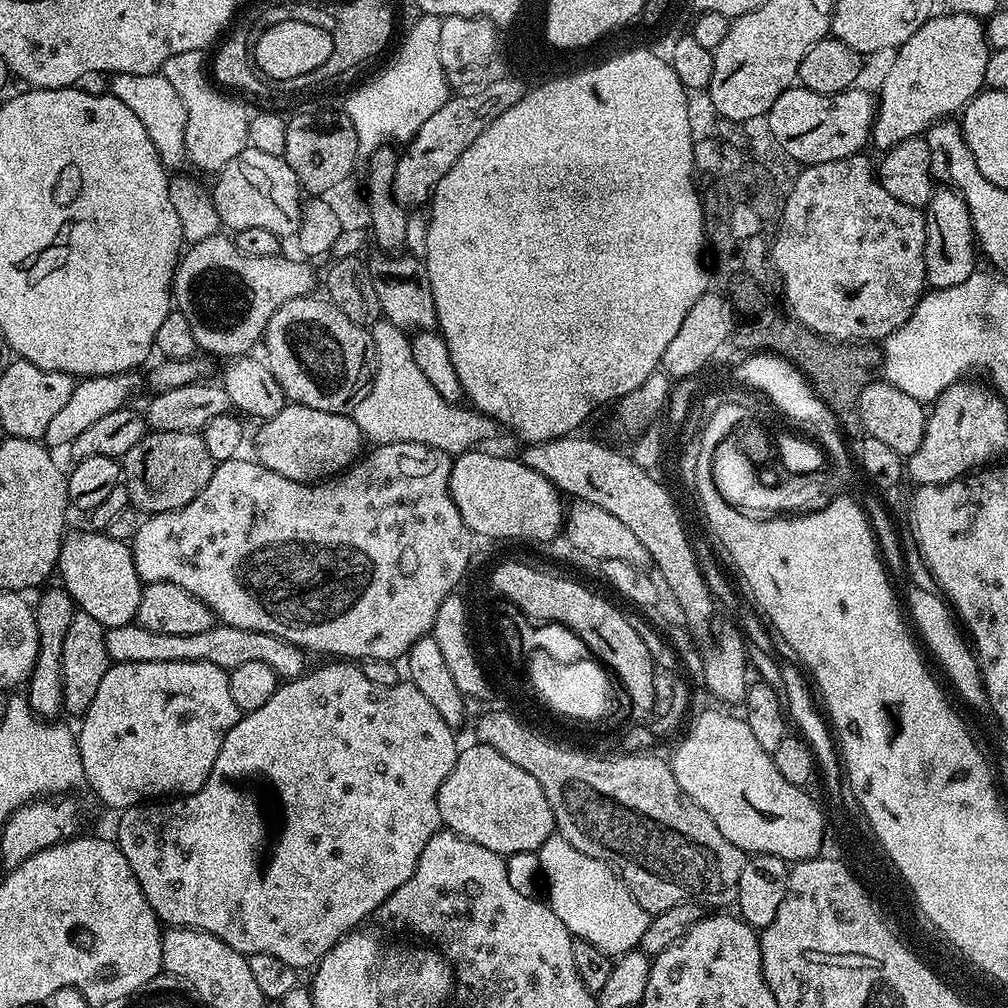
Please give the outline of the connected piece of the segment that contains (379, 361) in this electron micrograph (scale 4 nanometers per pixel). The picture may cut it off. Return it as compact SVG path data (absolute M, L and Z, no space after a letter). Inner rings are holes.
M381 318L371 325L370 331L376 351L374 371L370 387L356 401L350 412L352 421L358 426L361 437L365 441L373 440L371 443L376 446L394 442L418 442L422 446L434 446L455 458L462 452L473 451L482 436L493 433L492 424L483 420L479 412L468 406L457 406L446 402L446 398L442 398L442 394L438 394L438 390L430 386L426 374L418 370L418 362L414 362L414 354L411 350L406 351L405 329L394 326L394 322Z

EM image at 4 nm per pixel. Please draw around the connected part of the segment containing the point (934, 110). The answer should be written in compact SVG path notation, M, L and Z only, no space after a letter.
M948 10L945 11L945 13L945 16L939 16L939 14L933 15L923 26L921 26L921 28L914 30L914 34L905 42L905 44L901 44L899 48L895 49L893 56L896 57L893 58L892 65L889 66L888 73L885 74L884 81L880 84L876 121L872 123L871 143L873 145L877 144L877 146L880 147L880 150L887 150L894 146L898 146L900 140L909 140L912 136L920 136L921 134L927 133L928 129L931 128L936 121L951 117L953 114L963 110L963 108L966 107L966 105L984 88L986 62L988 61L988 54L990 51L988 37L984 34L985 21L981 19L981 17L971 16L970 14L964 14L962 12Z

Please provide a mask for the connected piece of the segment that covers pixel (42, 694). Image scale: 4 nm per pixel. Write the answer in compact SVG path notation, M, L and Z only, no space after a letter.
M45 587L37 600L34 600L36 629L38 630L38 658L32 667L32 674L26 681L26 697L29 706L41 718L56 718L64 707L62 698L62 642L66 638L66 629L70 627L70 618L77 612L72 595L63 587Z

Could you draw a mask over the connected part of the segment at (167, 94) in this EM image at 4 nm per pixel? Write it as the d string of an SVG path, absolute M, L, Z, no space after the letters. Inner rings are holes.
M163 73L150 75L116 74L111 75L110 94L117 97L120 102L129 106L150 135L155 149L159 152L159 158L164 167L169 170L178 170L183 163L187 163L185 150L185 107L178 97L178 92Z

